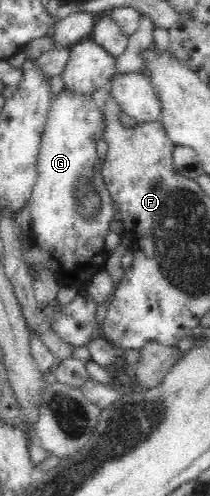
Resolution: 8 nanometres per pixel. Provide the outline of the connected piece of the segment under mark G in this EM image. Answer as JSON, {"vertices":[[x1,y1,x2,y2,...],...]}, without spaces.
{"vertices":[[64,87,51,100,47,121,40,141,40,151,36,170,37,181,32,187,32,194,27,199,31,214,29,237,31,247,24,251,28,269,46,267,54,273,58,283,80,286,87,284,105,266,108,250,105,248,105,236,109,233,109,222,113,220,113,198,107,191,102,165,97,156,96,143,103,133,101,111,93,101,93,96]]}

